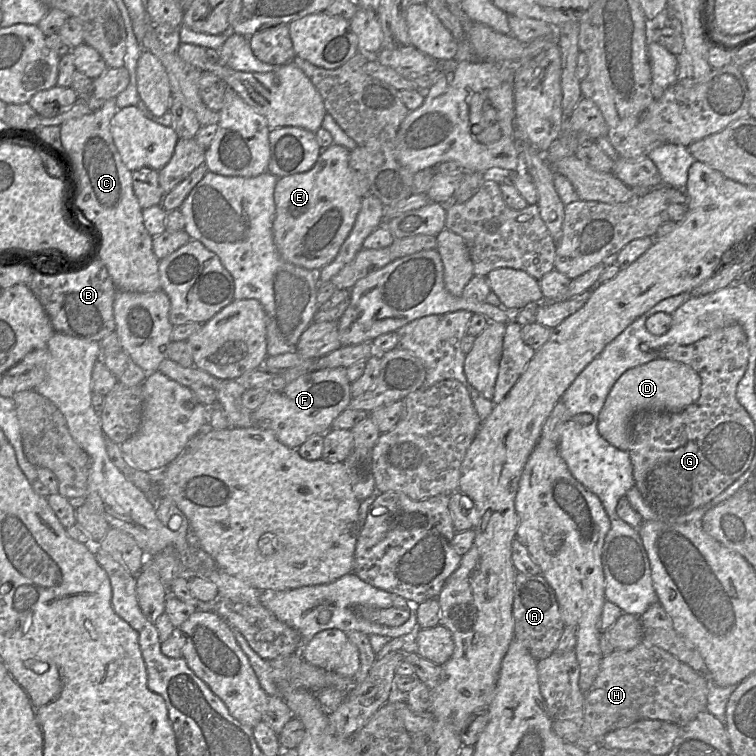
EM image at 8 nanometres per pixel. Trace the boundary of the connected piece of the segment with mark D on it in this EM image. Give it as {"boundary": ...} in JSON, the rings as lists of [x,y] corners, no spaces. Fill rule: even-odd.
{"boundary":[[[655,359],[625,371],[611,388],[598,416],[598,432],[609,444],[629,451],[629,423],[641,411],[677,412],[700,397],[701,378],[690,366],[669,359]]]}

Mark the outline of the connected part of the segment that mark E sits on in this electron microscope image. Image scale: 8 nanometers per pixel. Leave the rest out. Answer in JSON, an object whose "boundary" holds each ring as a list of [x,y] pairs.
{"boundary":[[[333,143],[322,149],[316,163],[308,171],[278,178],[274,189],[276,212],[272,231],[277,251],[285,261],[317,273],[338,254],[341,245],[352,230],[362,200],[355,189],[349,154],[350,150]]]}

